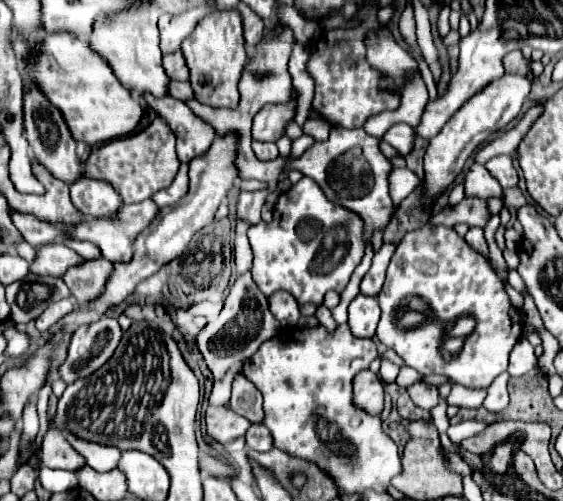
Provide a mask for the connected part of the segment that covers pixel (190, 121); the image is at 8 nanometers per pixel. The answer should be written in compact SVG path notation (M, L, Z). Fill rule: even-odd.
M146 96L146 102L170 124L176 136L176 150L180 162L190 162L194 156L200 156L210 148L212 140L216 138L216 130L206 120L190 112L186 102L172 96Z

